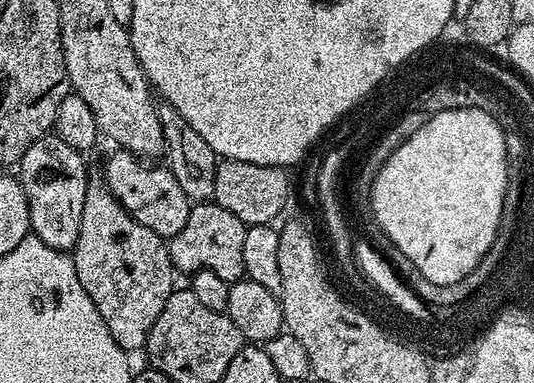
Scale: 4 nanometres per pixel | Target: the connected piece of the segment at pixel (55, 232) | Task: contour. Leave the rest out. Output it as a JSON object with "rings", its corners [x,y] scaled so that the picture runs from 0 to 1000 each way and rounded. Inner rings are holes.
{"rings":[[[99,345],[67,366],[41,410],[37,473],[52,522],[56,598],[62,619],[82,627],[90,648],[131,658],[146,624],[165,462],[161,423],[154,413],[159,410],[142,386],[129,384]]]}

